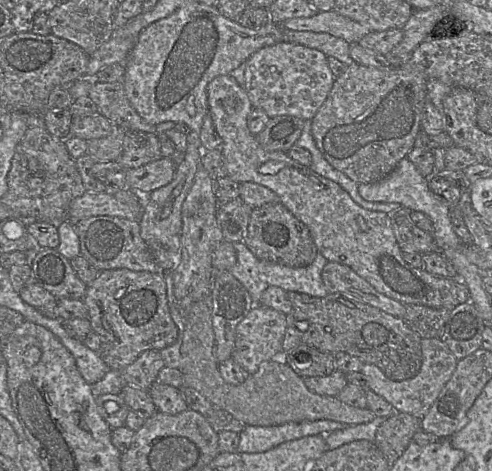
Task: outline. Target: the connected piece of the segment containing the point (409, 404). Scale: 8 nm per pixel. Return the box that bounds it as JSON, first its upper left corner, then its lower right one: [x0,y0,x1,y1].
[360,338,458,418]

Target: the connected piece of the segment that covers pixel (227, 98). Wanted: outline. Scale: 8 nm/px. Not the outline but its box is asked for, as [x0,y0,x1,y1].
[207,74,471,308]

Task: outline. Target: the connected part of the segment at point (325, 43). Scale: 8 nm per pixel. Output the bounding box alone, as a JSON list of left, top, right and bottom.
[283,28,354,66]

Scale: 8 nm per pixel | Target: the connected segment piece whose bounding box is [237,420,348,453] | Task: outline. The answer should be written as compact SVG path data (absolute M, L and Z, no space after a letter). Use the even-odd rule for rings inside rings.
M315 420L288 422L274 426L246 425L239 433L239 453L260 453L302 437L327 435L336 430L345 429L348 425L332 420Z

